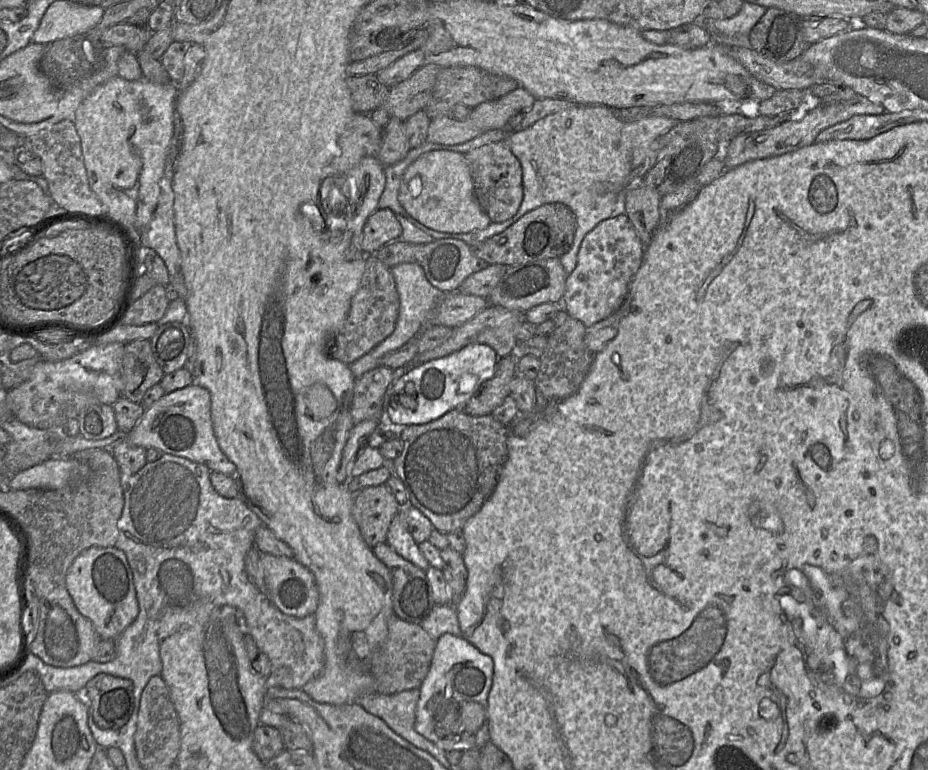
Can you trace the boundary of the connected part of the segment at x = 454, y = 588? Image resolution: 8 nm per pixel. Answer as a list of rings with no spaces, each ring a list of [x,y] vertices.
[[[447,547],[440,550],[443,560],[443,574],[449,585],[450,603],[455,605],[461,598],[466,588],[467,568],[462,554]]]

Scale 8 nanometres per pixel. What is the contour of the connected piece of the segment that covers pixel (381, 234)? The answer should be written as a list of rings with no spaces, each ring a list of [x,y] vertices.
[[[377,209],[364,225],[361,249],[365,254],[375,254],[380,248],[402,236],[402,226],[390,209]]]

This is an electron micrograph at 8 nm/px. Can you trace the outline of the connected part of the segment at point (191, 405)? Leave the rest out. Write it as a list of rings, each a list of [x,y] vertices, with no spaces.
[[[197,384],[166,394],[145,409],[141,420],[127,434],[127,440],[147,450],[159,449],[166,454],[206,465],[211,472],[236,477],[236,466],[221,451],[214,434],[210,393]]]

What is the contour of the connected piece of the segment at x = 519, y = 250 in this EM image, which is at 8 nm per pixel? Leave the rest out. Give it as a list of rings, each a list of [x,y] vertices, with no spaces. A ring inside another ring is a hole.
[[[548,203],[528,212],[504,232],[471,247],[475,255],[489,265],[517,266],[560,258],[571,249],[576,229],[577,218],[571,208],[563,203]]]

